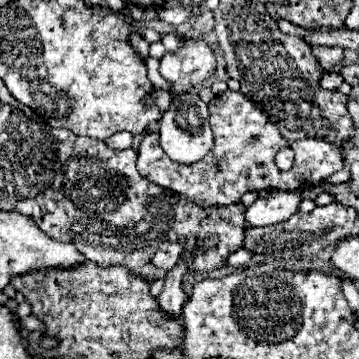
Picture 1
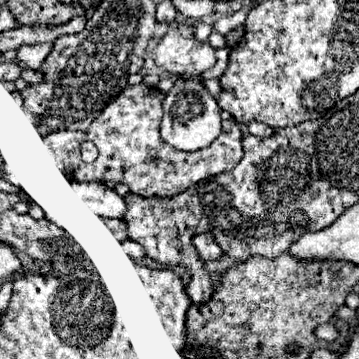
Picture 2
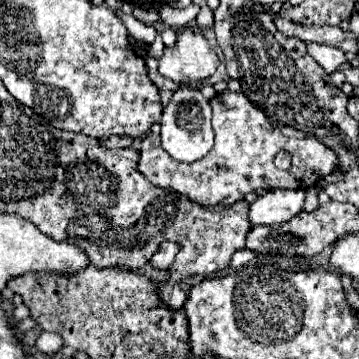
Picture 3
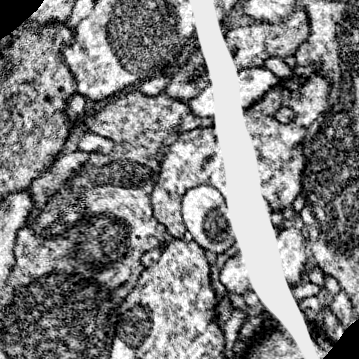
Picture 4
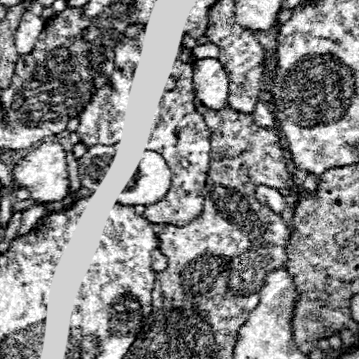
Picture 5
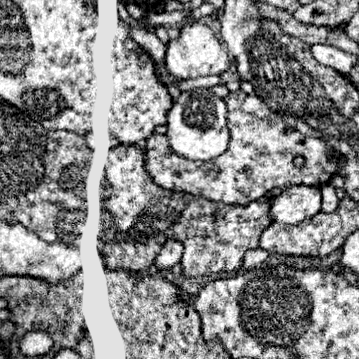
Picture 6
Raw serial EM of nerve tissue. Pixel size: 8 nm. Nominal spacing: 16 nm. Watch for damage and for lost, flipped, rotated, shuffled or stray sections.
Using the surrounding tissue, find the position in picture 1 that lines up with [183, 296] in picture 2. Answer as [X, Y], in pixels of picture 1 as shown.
[189, 305]

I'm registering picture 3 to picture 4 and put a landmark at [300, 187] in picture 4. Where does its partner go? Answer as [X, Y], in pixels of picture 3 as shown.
[246, 97]

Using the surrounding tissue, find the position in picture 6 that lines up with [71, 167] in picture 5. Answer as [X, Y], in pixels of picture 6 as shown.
[201, 82]

